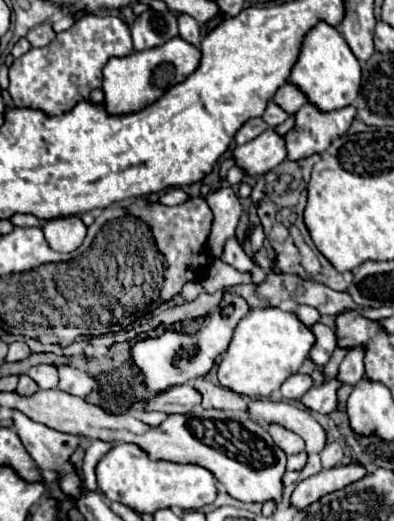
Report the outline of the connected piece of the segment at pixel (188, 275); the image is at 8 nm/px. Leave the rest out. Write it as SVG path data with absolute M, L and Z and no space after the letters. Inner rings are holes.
M191 197L189 201L185 201L181 205L175 205L175 207L161 205L159 201L147 205L145 199L141 199L139 205L137 207L131 205L133 215L141 217L151 227L155 243L165 257L167 273L165 273L165 283L163 283L163 289L161 289L159 297L161 297L161 301L169 301L169 299L173 299L175 295L181 293L181 287L185 283L201 281L201 277L205 277L207 267L211 263L209 253L205 249L205 243L207 243L207 237L211 233L213 213L211 213L211 209L209 209L209 205L203 197ZM201 251L203 251L203 275L201 275Z

